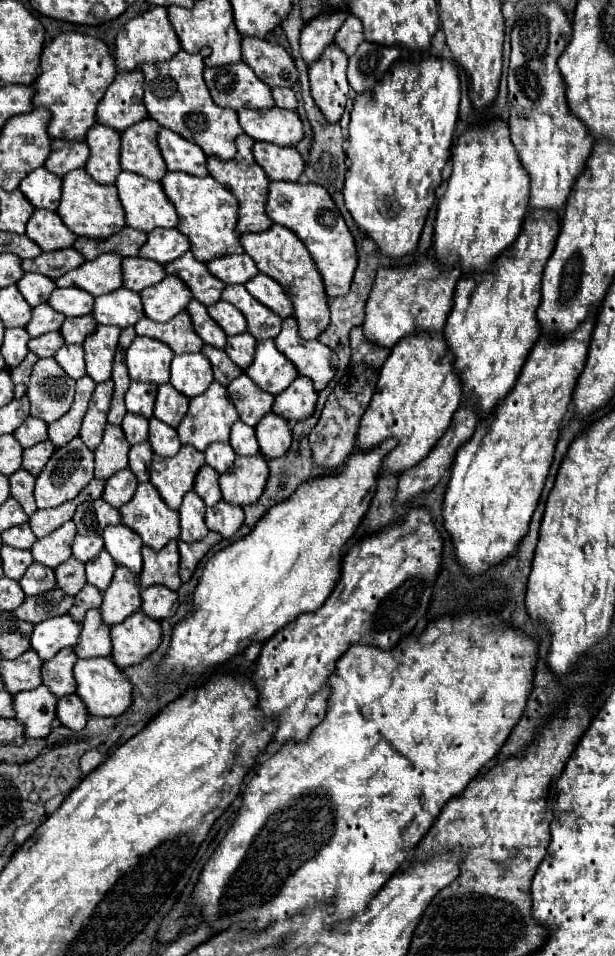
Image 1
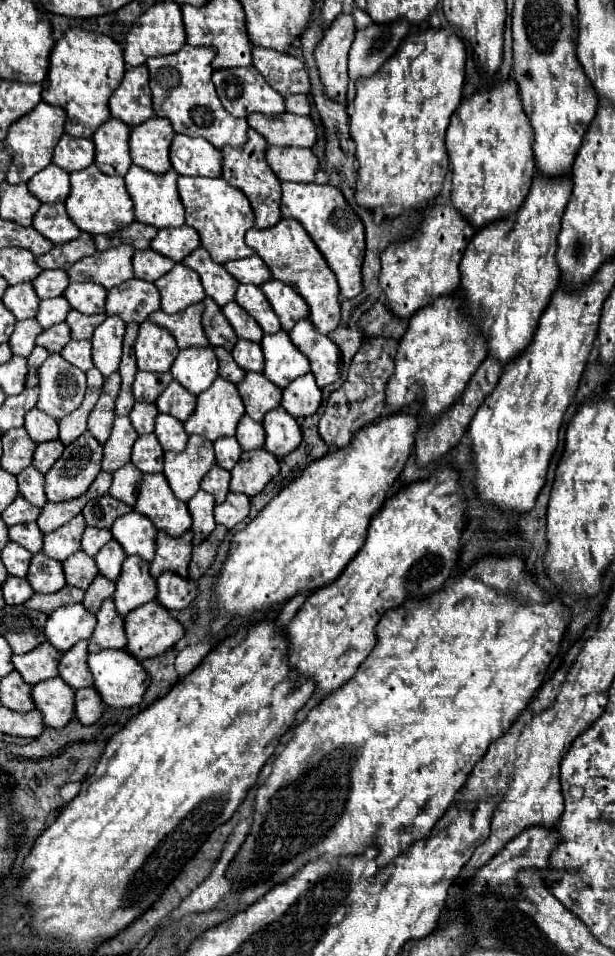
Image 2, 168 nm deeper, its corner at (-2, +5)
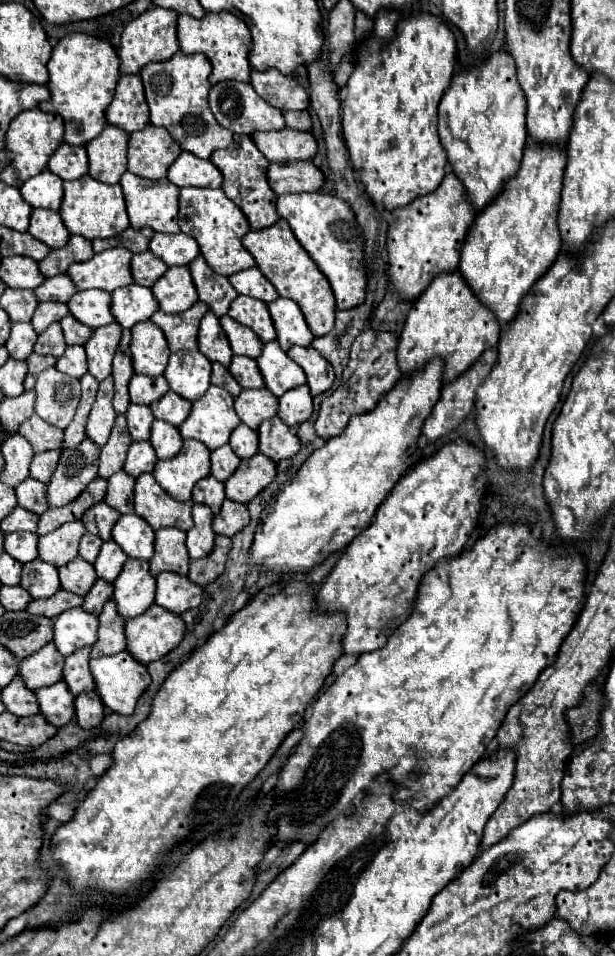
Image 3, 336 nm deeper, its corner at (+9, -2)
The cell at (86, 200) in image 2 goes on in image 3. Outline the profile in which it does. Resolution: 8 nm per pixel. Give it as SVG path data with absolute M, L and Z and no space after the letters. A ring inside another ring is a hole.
M88 174L78 180L64 182L64 198L62 198L62 206L60 206L60 216L62 216L62 222L70 234L84 236L86 240L110 238L130 226L126 206L124 206L122 188L118 184L116 186L102 184Z

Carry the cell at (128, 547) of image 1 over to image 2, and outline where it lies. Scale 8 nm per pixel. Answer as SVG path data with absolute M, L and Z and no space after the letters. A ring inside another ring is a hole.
M131 511L119 517L113 523L111 533L123 545L127 555L139 555L145 561L151 561L155 557L157 529L151 523L151 519L147 519L145 515Z

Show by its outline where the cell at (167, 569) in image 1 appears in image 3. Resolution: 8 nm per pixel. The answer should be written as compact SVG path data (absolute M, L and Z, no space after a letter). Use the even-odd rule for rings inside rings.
M160 528L156 530L154 556L150 558L150 574L158 576L164 570L186 576L188 574L188 550L186 550L186 532L178 528Z

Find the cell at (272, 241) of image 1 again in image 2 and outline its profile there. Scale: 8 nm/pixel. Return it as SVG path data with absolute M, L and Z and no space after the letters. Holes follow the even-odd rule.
M281 219L277 225L269 229L249 229L245 235L245 243L257 251L257 255L267 263L273 277L293 287L309 305L309 321L315 325L319 333L331 333L337 329L341 321L339 311L339 285L335 273L329 269L325 257L317 251L315 243L303 229L303 225L295 219Z

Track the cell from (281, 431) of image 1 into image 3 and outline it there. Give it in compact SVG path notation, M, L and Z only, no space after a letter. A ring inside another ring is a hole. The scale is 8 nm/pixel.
M278 416L268 418L260 424L258 438L260 438L258 450L264 456L272 458L274 462L284 460L284 458L292 458L300 450L298 436Z

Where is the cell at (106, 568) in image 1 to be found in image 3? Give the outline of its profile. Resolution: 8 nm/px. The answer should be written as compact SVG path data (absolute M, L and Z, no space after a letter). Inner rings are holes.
M108 540L102 544L102 550L94 562L94 568L96 568L96 574L98 578L106 580L108 584L112 584L120 570L122 570L122 564L126 562L126 554L120 550L120 546L114 542L114 540Z

